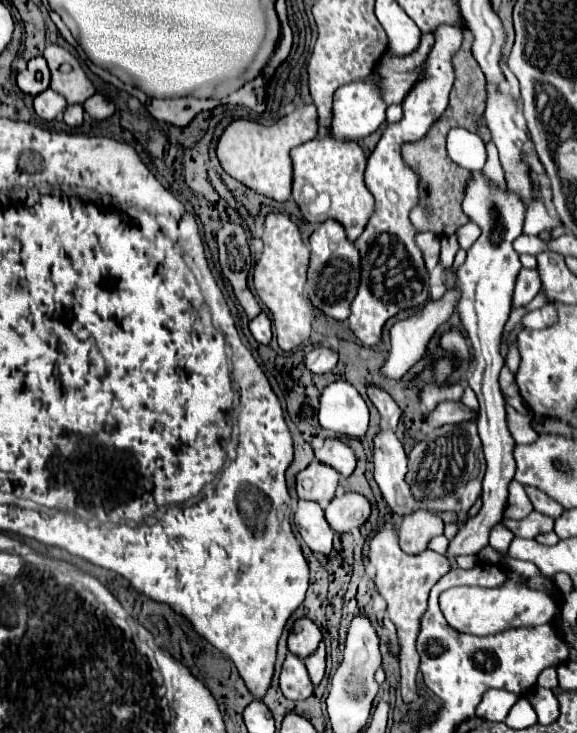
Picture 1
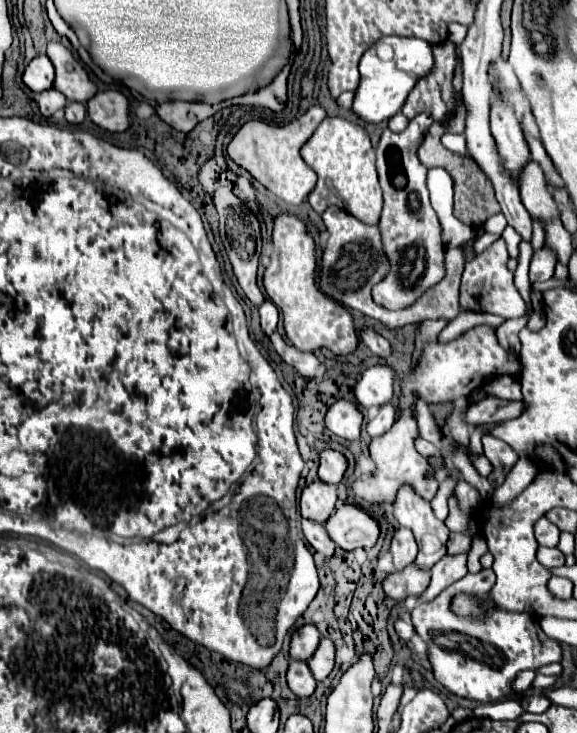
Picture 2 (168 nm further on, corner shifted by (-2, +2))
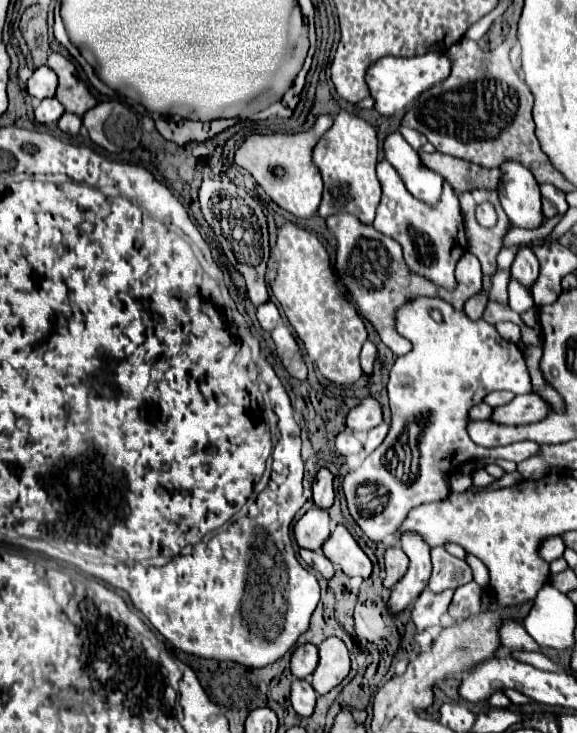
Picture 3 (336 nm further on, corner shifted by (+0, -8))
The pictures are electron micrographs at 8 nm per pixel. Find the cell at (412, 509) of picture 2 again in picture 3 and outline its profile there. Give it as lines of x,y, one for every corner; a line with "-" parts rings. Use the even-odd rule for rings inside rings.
404,536
404,540
400,540
400,548
410,558
410,568
390,592
388,612
392,618
402,614
406,606
410,606
422,594
432,572
430,548
420,540
420,536

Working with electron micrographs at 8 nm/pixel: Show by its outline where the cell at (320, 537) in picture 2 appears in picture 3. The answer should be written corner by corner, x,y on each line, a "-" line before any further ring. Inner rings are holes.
300,550
300,556
302,556
302,560
310,566
310,568
314,568
314,570
318,570
326,580
330,580
332,576
334,576
334,566
332,566
332,562
322,554
322,552
312,552
312,550

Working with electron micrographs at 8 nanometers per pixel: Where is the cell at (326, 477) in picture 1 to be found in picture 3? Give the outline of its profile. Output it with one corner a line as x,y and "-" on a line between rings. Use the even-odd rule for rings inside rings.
310,508
294,526
298,546
318,552
330,534
328,522
330,522
330,518
328,518
326,510

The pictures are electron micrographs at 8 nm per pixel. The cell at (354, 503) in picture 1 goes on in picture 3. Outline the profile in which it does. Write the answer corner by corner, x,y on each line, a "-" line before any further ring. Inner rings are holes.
338,524
332,536
322,546
328,560
338,566
346,576
362,576
368,578
372,574
372,562
350,536
346,526

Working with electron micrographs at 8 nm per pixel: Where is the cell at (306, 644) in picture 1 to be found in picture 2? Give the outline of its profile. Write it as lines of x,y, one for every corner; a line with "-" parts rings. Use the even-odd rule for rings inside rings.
304,624
294,630
290,642
290,656
294,660
308,660
320,644
320,632
314,624

